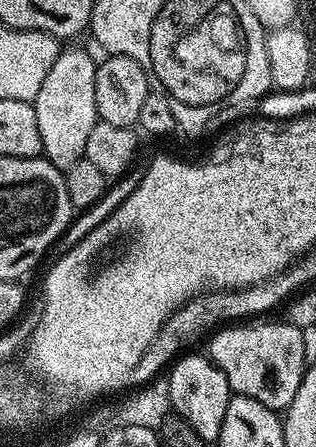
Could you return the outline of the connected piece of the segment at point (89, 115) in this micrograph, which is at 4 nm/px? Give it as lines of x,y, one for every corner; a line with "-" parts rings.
64,48
49,67
41,91
34,99
37,115
37,131
41,131
42,156
60,171
73,167
73,163
84,160
85,143
89,143
89,131
99,121
97,95
95,94
96,58
91,58
83,49

